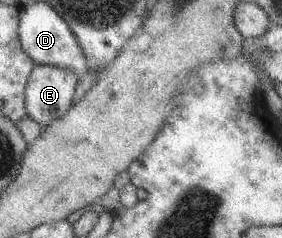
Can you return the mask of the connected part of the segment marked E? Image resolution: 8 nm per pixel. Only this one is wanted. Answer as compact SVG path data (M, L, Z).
M35 65L25 86L28 116L43 127L64 116L72 106L72 96L81 76L52 65Z

